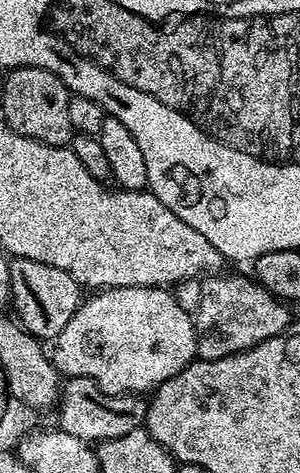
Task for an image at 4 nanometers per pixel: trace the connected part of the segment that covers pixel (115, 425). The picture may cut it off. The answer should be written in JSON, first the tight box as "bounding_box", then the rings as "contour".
{"bounding_box":[56,377,147,443],"contour":[[[71,377],[60,389],[56,406],[56,414],[58,413],[56,425],[68,435],[76,435],[76,439],[99,443],[143,428],[146,424],[147,404],[147,398],[137,393],[108,395],[100,391],[100,387],[92,383],[92,379]]]}

